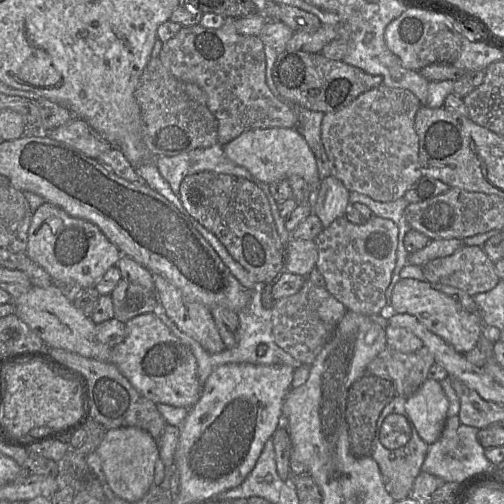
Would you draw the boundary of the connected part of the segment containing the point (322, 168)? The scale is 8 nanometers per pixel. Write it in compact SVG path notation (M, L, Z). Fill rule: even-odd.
M291 105L296 117L296 130L304 137L315 155L319 177L321 180L331 176L331 170L325 148L321 140L321 125L324 113Z

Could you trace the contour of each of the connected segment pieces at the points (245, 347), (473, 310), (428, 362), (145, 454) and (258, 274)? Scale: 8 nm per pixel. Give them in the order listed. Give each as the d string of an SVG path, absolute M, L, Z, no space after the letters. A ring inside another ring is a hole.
M261 287L250 289L251 297L248 305L238 313L239 328L237 343L233 348L226 348L222 352L211 354L203 349L203 347L193 338L182 332L176 324L168 317L162 304L159 304L153 312L160 316L164 323L170 328L172 333L186 344L194 356L198 364L198 378L200 385L203 386L209 375L219 366L230 363L249 363L255 365L275 365L285 364L298 368L302 363L293 358L290 354L282 350L273 340L273 320L272 309L265 308L261 303L262 291Z
M412 278L400 279L393 289L389 311L413 315L461 354L473 349L483 334L484 323L473 297L452 286Z
M386 346L368 364L366 373L392 379L396 394L408 398L429 378L429 369L434 363L433 355L425 346L408 354Z
M137 427L107 430L96 452L108 485L116 496L133 503L148 493L154 480L156 462L160 458L157 441L148 432Z
M199 172L186 176L178 197L186 211L212 232L257 284L267 284L285 270L285 247L278 235L269 201L249 180L228 174Z

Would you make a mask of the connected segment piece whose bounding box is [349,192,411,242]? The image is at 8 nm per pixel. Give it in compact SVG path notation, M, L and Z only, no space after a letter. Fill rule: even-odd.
M350 192L350 205L362 203L368 206L375 216L392 220L399 229L398 239L404 242L405 235L411 230L405 218L405 209L410 204L405 198L393 202L375 201L367 195Z

